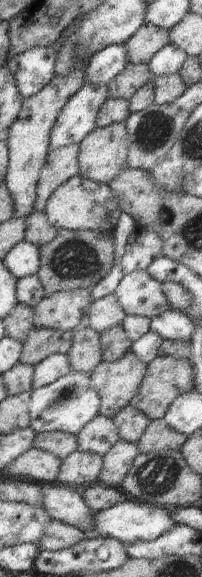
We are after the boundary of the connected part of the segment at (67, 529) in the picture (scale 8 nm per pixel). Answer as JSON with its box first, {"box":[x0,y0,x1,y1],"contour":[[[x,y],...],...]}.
{"box":[37,519,91,551],"contour":[[[53,519],[44,530],[44,536],[37,547],[42,551],[58,551],[91,537],[89,532],[82,532],[74,526]]]}

